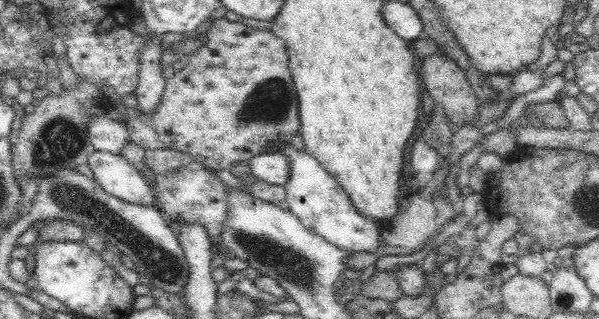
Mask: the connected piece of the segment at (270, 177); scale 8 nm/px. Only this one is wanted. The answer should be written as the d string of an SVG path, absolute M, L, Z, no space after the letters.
M277 151L262 152L246 163L257 180L270 185L284 186L290 178L290 163L288 157L284 157Z

